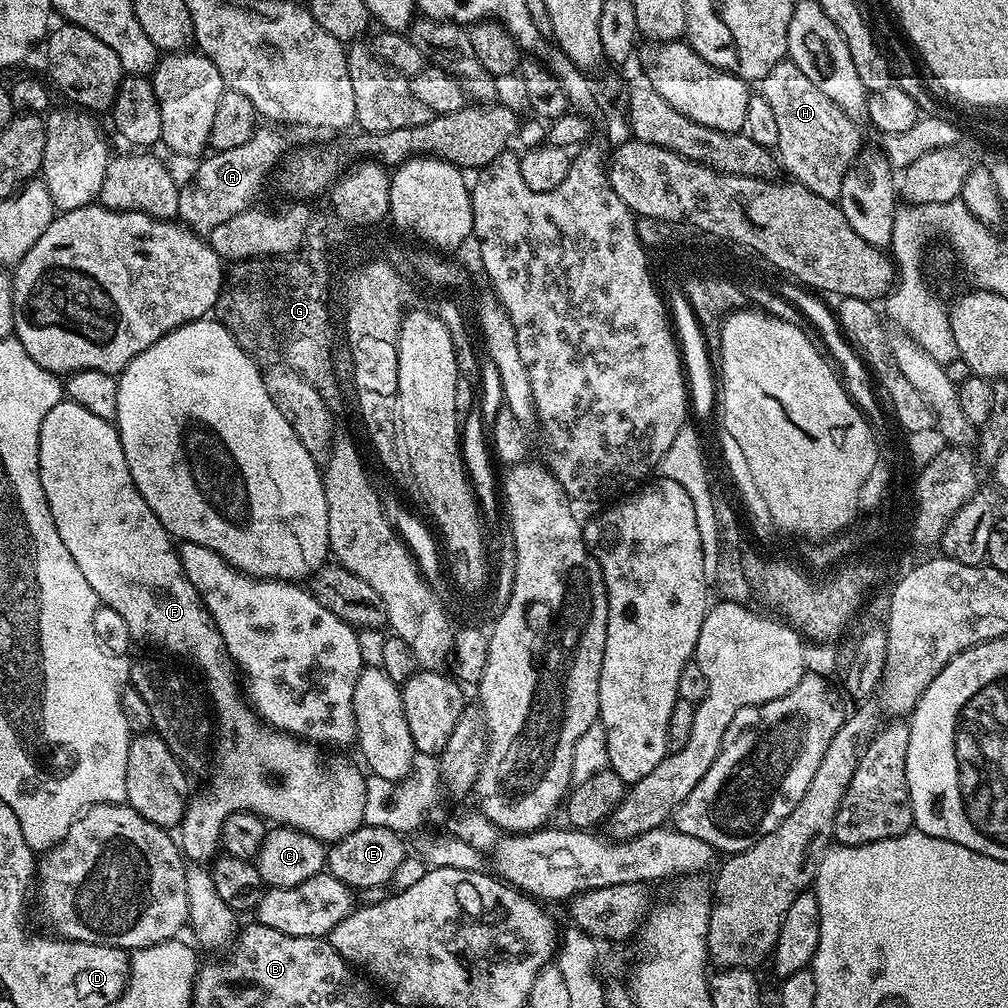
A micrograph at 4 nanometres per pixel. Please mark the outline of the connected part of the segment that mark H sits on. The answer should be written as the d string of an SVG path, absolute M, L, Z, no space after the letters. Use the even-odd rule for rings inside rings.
M787 58L759 81L758 92L770 102L778 121L776 148L783 171L788 171L795 183L818 194L818 198L839 201L842 178L846 178L862 148L857 121L830 102L830 98Z

